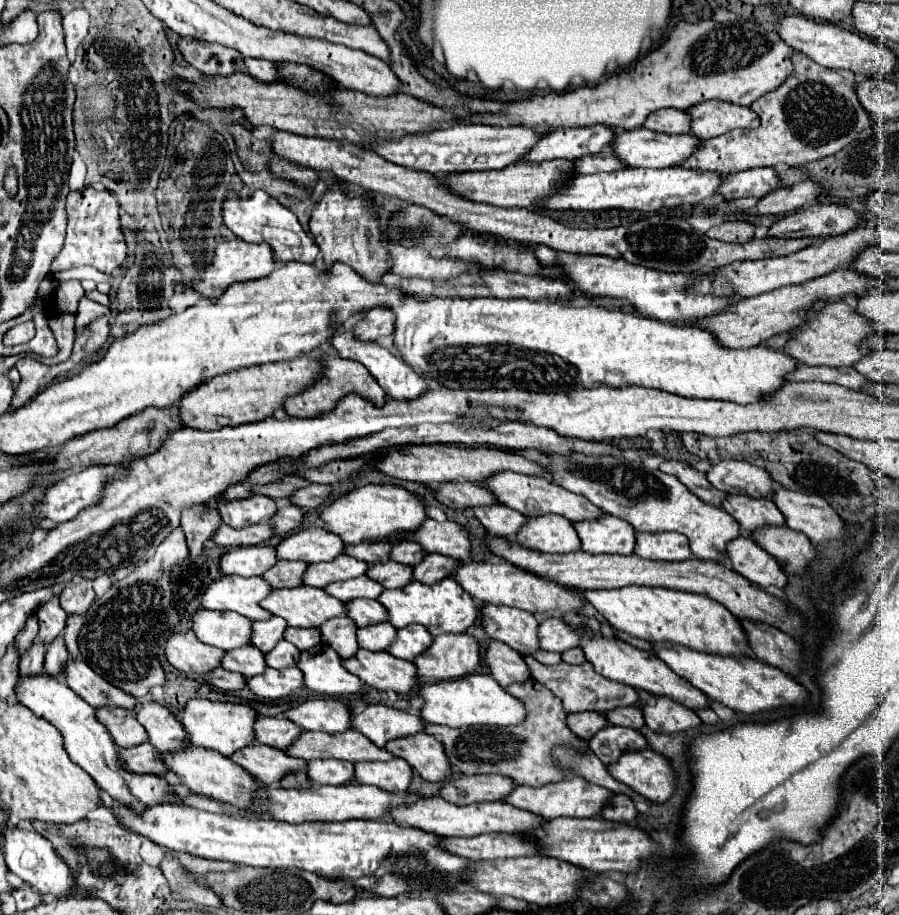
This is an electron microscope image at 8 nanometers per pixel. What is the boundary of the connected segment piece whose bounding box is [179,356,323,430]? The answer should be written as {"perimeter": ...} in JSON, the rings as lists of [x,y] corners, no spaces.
{"perimeter":[[[301,356],[289,362],[271,362],[215,376],[199,384],[181,400],[181,420],[185,426],[199,430],[219,430],[223,426],[239,426],[245,422],[263,420],[267,416],[273,416],[275,410],[283,408],[283,402],[289,396],[297,396],[311,388],[321,378],[321,372],[323,364],[319,358]]]}

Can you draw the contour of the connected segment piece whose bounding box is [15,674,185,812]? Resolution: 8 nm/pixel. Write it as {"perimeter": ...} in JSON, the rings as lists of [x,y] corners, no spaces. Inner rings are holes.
{"perimeter":[[[47,674],[41,676],[27,676],[19,678],[15,692],[19,694],[21,704],[25,704],[35,716],[45,718],[51,722],[65,738],[65,750],[79,764],[85,772],[93,776],[97,786],[105,790],[109,796],[113,796],[117,802],[125,804],[133,812],[145,812],[147,808],[155,804],[183,804],[183,798],[175,792],[173,786],[169,786],[167,780],[155,776],[155,774],[135,774],[127,772],[123,764],[119,764],[119,746],[115,746],[115,740],[111,740],[111,734],[107,734],[105,724],[99,722],[95,716],[95,708],[89,706],[81,696],[71,692],[65,682],[59,682],[57,678],[49,678]]]}

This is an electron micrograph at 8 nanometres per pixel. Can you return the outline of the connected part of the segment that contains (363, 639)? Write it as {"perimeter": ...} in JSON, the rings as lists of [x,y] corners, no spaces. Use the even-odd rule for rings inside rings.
{"perimeter":[[[381,622],[381,624],[373,624],[367,628],[359,628],[357,630],[357,640],[361,648],[367,650],[387,650],[393,642],[395,642],[395,632],[397,628],[393,624]]]}

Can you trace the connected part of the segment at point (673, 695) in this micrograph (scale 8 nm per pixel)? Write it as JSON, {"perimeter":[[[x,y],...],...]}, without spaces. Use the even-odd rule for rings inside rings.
{"perimeter":[[[587,630],[587,638],[581,642],[581,648],[585,650],[587,660],[595,666],[599,674],[603,674],[609,680],[617,680],[623,684],[629,684],[639,690],[647,690],[655,696],[667,696],[691,710],[701,710],[701,708],[711,708],[711,698],[705,698],[703,692],[699,692],[695,686],[687,684],[687,680],[681,680],[681,676],[675,676],[667,664],[663,664],[657,656],[651,656],[645,650],[639,650],[627,642],[621,640],[607,640],[601,634],[595,634]]]}

